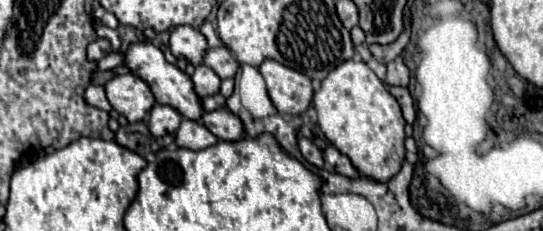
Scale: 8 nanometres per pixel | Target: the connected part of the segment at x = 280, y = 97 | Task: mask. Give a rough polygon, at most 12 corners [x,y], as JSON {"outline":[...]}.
{"outline":[[276,60],[258,68],[278,114],[300,116],[312,80]]}

